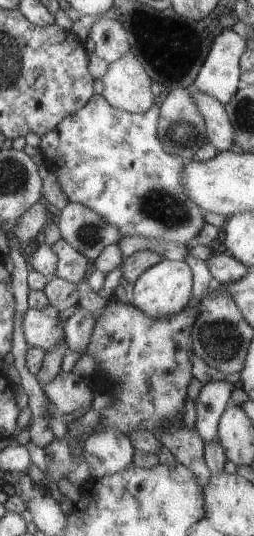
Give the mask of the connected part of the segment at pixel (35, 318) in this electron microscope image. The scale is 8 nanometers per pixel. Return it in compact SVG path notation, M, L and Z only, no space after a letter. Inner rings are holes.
M51 305L44 310L32 308L26 310L22 326L29 347L39 347L50 352L54 350L56 344L65 340L63 324L58 315L59 311Z

